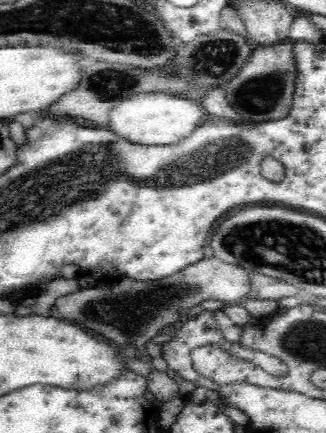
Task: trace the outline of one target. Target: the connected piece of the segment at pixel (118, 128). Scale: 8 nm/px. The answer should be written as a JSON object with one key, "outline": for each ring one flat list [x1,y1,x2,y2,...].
{"outline":[[143,92,115,104,111,110,108,110,107,129,115,133,115,136,125,138,125,141,131,144,165,146,168,143,177,142,179,138,183,138,193,128,204,122,203,114,203,109,195,102,177,98,173,94,165,94,165,92,149,92,149,94]]}

